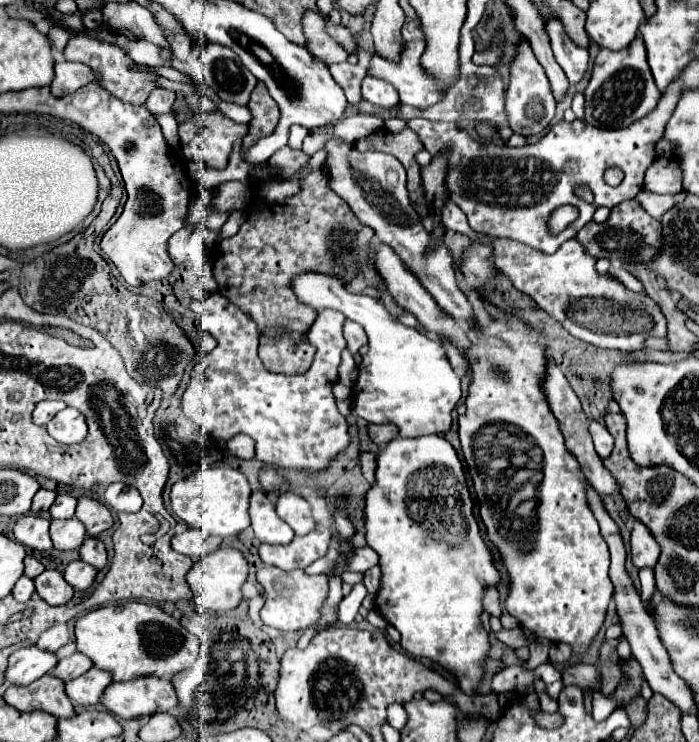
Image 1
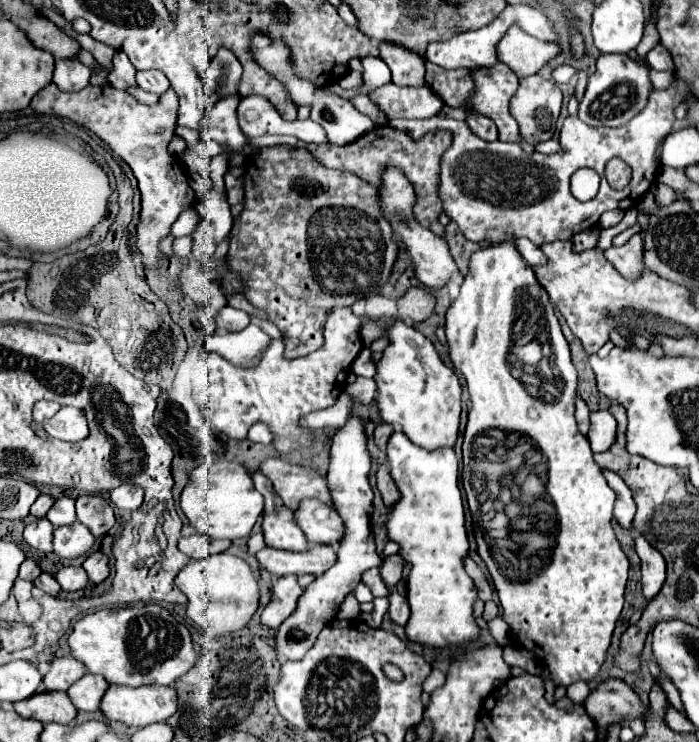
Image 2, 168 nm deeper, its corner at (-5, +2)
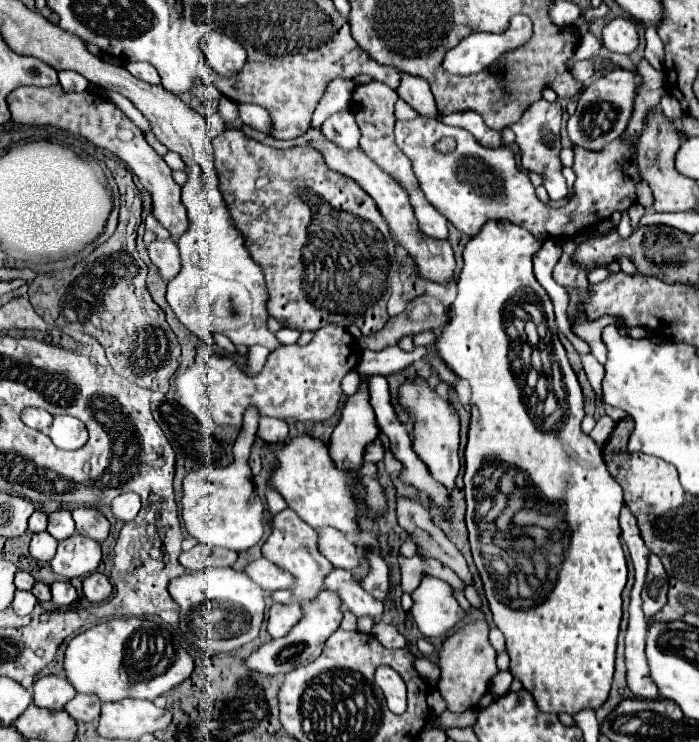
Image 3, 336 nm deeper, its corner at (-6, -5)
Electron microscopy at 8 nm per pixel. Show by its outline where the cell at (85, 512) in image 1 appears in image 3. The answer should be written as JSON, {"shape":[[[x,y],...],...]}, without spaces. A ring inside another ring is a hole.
{"shape":[[[77,508],[73,510],[73,520],[79,534],[97,542],[103,542],[109,534],[109,520],[97,508]]]}

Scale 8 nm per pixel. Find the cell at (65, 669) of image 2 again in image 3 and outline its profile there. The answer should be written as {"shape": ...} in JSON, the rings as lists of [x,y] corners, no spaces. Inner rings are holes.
{"shape":[[[43,676],[35,682],[33,688],[33,704],[49,710],[63,710],[65,704],[75,696],[75,686],[67,680],[67,676]]]}

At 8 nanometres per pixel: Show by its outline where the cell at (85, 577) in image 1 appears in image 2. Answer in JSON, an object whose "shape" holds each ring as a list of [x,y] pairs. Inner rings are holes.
{"shape":[[[62,567],[56,575],[56,581],[60,583],[62,591],[78,591],[84,589],[88,583],[88,575],[82,567]]]}

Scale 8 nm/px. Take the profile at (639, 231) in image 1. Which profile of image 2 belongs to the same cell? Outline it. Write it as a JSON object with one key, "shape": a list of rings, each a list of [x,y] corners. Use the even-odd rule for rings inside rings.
{"shape":[[[594,227],[594,229],[586,229],[582,233],[576,233],[572,237],[572,247],[576,253],[580,251],[586,251],[586,249],[594,249],[596,243],[598,243],[598,235],[600,235],[600,229]]]}

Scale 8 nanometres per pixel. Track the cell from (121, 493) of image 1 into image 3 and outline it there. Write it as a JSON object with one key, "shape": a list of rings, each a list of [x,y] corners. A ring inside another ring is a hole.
{"shape":[[[121,494],[117,496],[113,502],[111,502],[111,512],[115,514],[117,520],[123,520],[123,522],[129,522],[137,516],[141,508],[141,500],[137,494]]]}

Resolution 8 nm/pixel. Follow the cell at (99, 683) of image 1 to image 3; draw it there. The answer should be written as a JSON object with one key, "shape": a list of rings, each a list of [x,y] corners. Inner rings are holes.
{"shape":[[[77,694],[73,700],[67,702],[65,710],[81,722],[93,722],[99,718],[99,710],[101,710],[101,700],[97,696],[91,694]]]}

